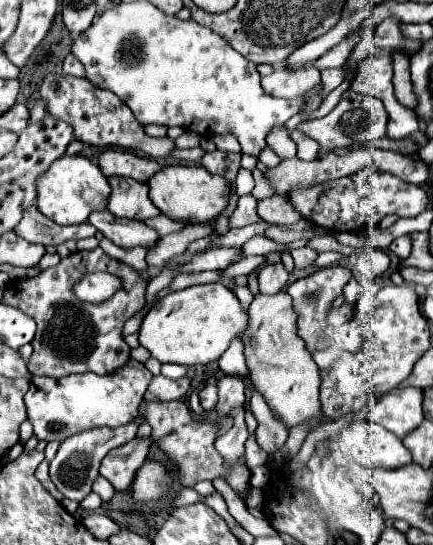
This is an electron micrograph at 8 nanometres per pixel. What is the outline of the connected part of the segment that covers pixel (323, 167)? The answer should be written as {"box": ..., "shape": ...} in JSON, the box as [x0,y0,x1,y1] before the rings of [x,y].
{"box":[264,148,372,196],"shape":[[[360,148],[348,156],[328,154],[312,162],[304,162],[298,158],[282,160],[276,168],[266,170],[264,176],[276,190],[276,194],[288,196],[298,188],[310,188],[320,182],[352,176],[370,164],[372,164],[372,152],[368,148]]]}

